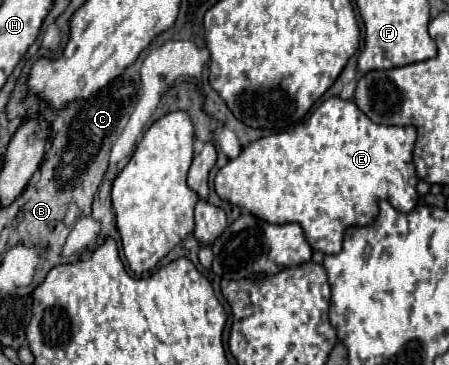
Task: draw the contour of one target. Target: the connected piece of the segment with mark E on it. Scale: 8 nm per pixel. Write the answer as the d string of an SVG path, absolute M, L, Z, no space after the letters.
M339 97L325 99L295 127L261 137L243 147L239 157L229 159L215 177L219 197L237 207L247 207L249 213L267 223L299 223L311 245L321 253L339 253L347 225L367 225L377 217L377 203L387 199L395 209L409 213L417 205L417 173L413 165L413 127L389 127L373 123L357 109L353 101Z

